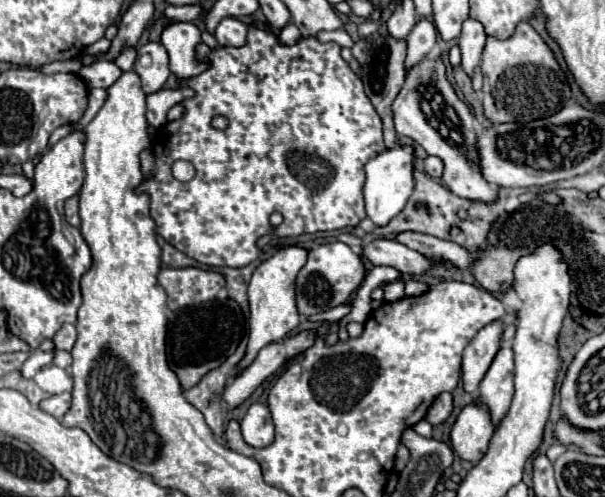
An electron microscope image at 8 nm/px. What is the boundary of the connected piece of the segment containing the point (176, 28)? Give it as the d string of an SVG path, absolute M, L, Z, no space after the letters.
M182 21L168 23L162 29L160 41L168 51L170 71L178 79L194 77L202 73L202 69L206 69L206 65L198 63L194 57L194 49L200 43L200 29L196 23L182 23Z

